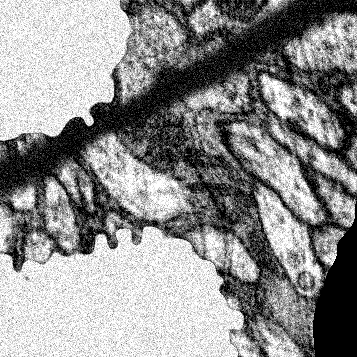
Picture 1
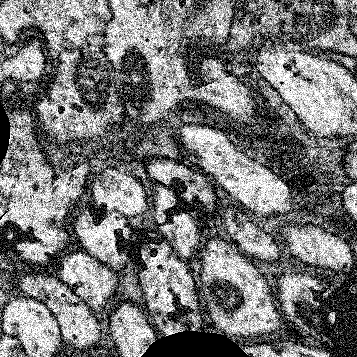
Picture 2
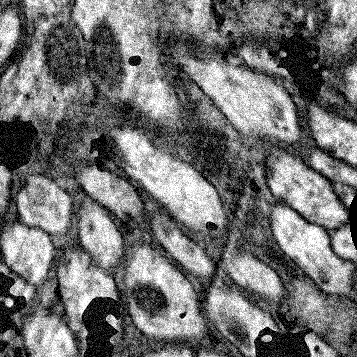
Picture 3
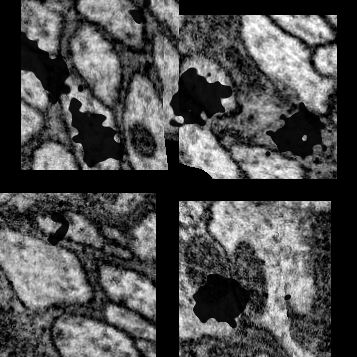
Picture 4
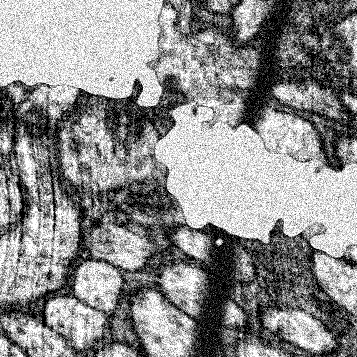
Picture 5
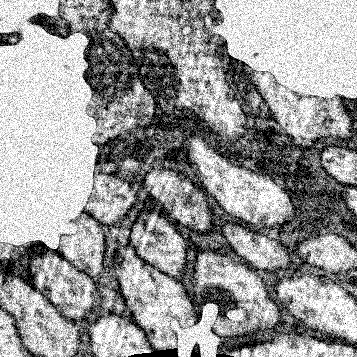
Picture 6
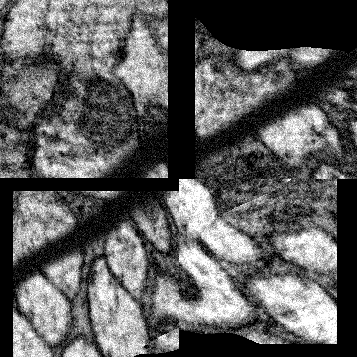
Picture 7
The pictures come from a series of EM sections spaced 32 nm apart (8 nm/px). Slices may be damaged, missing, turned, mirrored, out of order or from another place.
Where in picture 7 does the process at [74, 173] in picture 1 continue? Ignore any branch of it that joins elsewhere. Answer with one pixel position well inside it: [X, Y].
[152, 221]

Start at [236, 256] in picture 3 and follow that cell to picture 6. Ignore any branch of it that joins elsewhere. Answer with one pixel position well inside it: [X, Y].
[334, 253]

